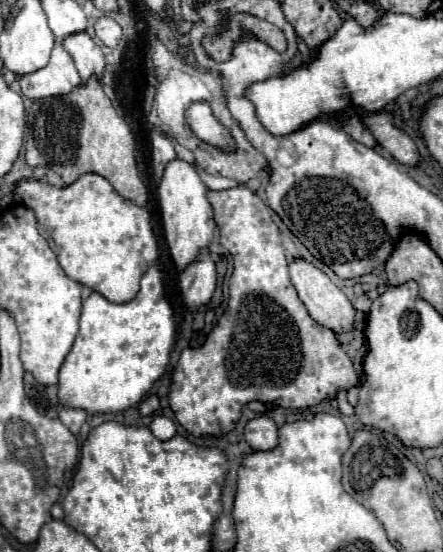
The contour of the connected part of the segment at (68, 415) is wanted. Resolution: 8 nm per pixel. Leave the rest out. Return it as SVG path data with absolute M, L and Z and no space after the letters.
M61 409L59 411L59 419L61 419L61 423L71 431L71 433L79 433L79 429L81 429L81 425L85 423L85 419L87 419L87 413L85 411L77 411L77 409Z

